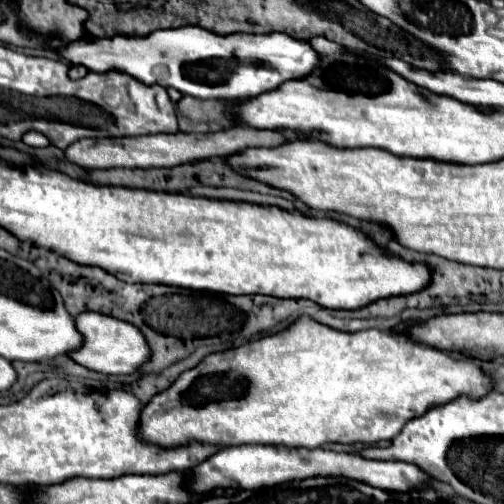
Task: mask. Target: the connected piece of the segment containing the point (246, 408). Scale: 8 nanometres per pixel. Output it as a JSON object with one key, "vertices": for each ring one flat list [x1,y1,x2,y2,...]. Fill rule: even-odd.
{"vertices":[[301,317,297,319,289,329,275,333,275,335,267,335,263,339,245,343,241,347,233,347,227,351,219,351,213,355,207,355,195,369,185,371,183,375,179,375,179,379,163,393,155,395,143,409,141,409,141,421,137,423,137,437,145,443,151,445,159,445,159,447,167,447,167,449,175,449,175,447,185,447,193,441,197,443,205,443,205,445,221,445,221,447,229,447,229,445,271,445,271,447,305,447,305,449,317,449,323,443,377,443,377,441,389,441,393,439,407,421,423,415,429,407,441,405,451,401,455,395,471,395,471,397,479,397,479,395,487,395,487,389,491,389,491,379,469,359,453,359,447,353,439,351,439,349,429,349,423,345,415,345,411,341,405,339,397,339,385,331,379,329,365,329,365,331,357,331,357,333,345,333,345,331,337,331,331,329,327,325,321,325,309,317]]}

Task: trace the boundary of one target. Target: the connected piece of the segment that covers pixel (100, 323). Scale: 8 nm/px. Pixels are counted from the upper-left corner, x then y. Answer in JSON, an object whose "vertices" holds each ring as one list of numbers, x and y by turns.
{"vertices":[[89,311,89,313,81,313,77,317,77,327,79,327,79,331,83,331,83,337,87,339,87,343,83,343,83,347,79,351,75,351,75,355,71,355,71,357,87,369,107,373,107,375,129,375,129,373,137,371,139,367,143,367,153,355,141,329,135,327,133,323,121,321,117,317]]}

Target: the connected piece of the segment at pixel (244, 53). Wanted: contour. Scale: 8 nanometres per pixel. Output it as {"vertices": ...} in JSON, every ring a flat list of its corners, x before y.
{"vertices":[[197,25,177,27,177,29,159,29,145,37,125,37,117,35,111,39,77,39,69,45,57,49,57,53,67,59,71,65,85,65,91,71,109,71,119,69,127,71,131,77,147,83,147,85,163,85,163,87,175,87,183,95,199,97,199,99,251,99,267,91,275,91,279,85,293,81,293,79,305,79,311,75,319,63,321,55,309,45,309,41,295,39,287,33,267,33,267,35,253,35,253,33,231,33,231,35,217,35,213,31,207,31]]}

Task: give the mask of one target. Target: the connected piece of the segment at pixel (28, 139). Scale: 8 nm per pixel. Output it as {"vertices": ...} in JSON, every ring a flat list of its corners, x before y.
{"vertices":[[27,131,23,135,23,143,25,145,31,145,31,147,47,147,49,145,49,139,45,135,41,135,39,131]]}

